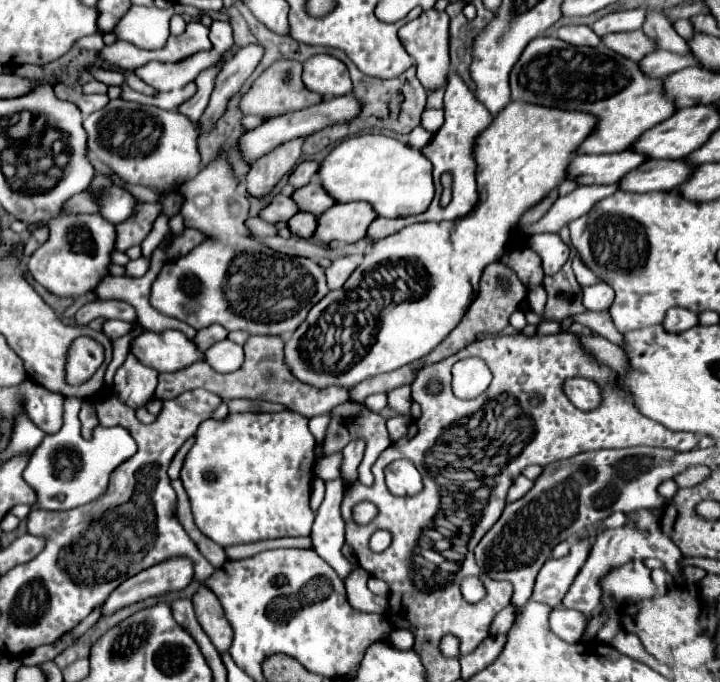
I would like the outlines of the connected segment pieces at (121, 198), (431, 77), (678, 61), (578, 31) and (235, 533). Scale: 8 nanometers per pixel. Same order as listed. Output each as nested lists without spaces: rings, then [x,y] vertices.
[[[98,175],[98,177],[92,181],[90,191],[98,189],[100,185],[104,185],[104,189],[108,189],[108,191],[104,191],[104,195],[100,197],[100,203],[102,203],[100,213],[102,213],[102,217],[108,219],[110,223],[120,223],[120,221],[128,219],[128,217],[132,215],[134,207],[136,207],[136,199],[130,197],[128,191],[112,185],[112,181],[106,179],[106,177],[102,177],[102,175]]]
[[[428,9],[398,31],[398,37],[404,45],[404,49],[410,53],[410,57],[416,63],[416,75],[426,89],[438,89],[448,77],[448,71],[450,71],[448,69],[448,37],[450,37],[448,25],[450,25],[450,21],[444,11],[440,13],[436,9]]]
[[[654,51],[640,61],[642,71],[649,77],[668,77],[692,65],[698,65],[698,59],[694,59],[692,53],[678,55],[672,51]]]
[[[568,25],[568,27],[560,27],[556,33],[558,39],[568,41],[572,45],[590,45],[594,47],[596,43],[600,43],[600,39],[594,35],[594,31],[586,25]]]
[[[294,411],[234,413],[222,421],[206,419],[198,427],[196,443],[186,455],[180,477],[200,531],[222,547],[270,537],[310,535],[314,523],[308,505],[314,445],[308,419]]]

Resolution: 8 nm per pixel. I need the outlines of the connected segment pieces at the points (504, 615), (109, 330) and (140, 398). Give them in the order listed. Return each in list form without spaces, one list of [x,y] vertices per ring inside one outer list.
[[[508,605],[504,611],[500,611],[496,615],[496,619],[492,621],[490,627],[490,635],[498,635],[498,633],[508,633],[508,629],[514,623],[514,605]]]
[[[106,321],[102,325],[102,331],[110,337],[110,339],[118,339],[122,335],[126,335],[128,331],[132,331],[134,325],[132,323],[124,323],[124,321]]]
[[[128,353],[122,367],[114,377],[114,391],[120,401],[138,409],[144,407],[154,397],[154,387],[158,383],[158,371],[142,365],[132,353]]]

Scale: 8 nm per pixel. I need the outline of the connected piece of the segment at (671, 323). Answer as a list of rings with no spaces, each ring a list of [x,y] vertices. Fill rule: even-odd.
[[[672,307],[666,317],[664,317],[664,329],[670,333],[682,333],[694,325],[698,325],[698,315],[694,311],[682,309],[682,307]]]

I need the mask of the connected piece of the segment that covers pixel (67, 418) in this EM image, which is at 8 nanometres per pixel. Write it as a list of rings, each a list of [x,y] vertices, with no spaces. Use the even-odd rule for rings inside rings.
[[[68,397],[64,401],[64,425],[58,433],[46,435],[46,439],[32,451],[30,463],[22,477],[36,493],[36,505],[44,511],[66,511],[86,505],[98,499],[106,487],[110,473],[136,453],[136,441],[124,427],[102,427],[94,429],[92,439],[84,439],[80,431],[78,411]]]

